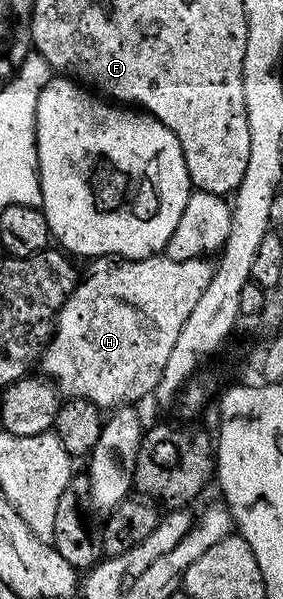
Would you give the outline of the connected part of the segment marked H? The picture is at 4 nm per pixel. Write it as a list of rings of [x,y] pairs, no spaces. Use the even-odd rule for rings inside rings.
[[[154,255],[152,257],[139,257],[136,259],[125,259],[120,263],[110,263],[105,259],[97,259],[92,262],[93,265],[89,269],[89,274],[84,274],[83,279],[78,280],[77,286],[71,291],[70,297],[63,303],[61,309],[56,315],[56,322],[53,327],[53,336],[49,340],[44,353],[39,360],[39,369],[48,380],[57,386],[58,390],[65,397],[82,397],[83,399],[91,399],[91,403],[100,405],[102,410],[109,411],[114,407],[129,407],[140,397],[145,397],[154,392],[159,383],[159,379],[163,375],[163,367],[167,367],[167,359],[171,355],[171,347],[175,347],[175,338],[178,337],[179,331],[183,327],[183,323],[187,320],[187,315],[191,315],[191,311],[195,308],[195,302],[199,299],[199,295],[203,295],[203,291],[207,291],[207,283],[211,283],[214,262],[209,259],[193,257],[187,261],[176,261],[168,255]]]

